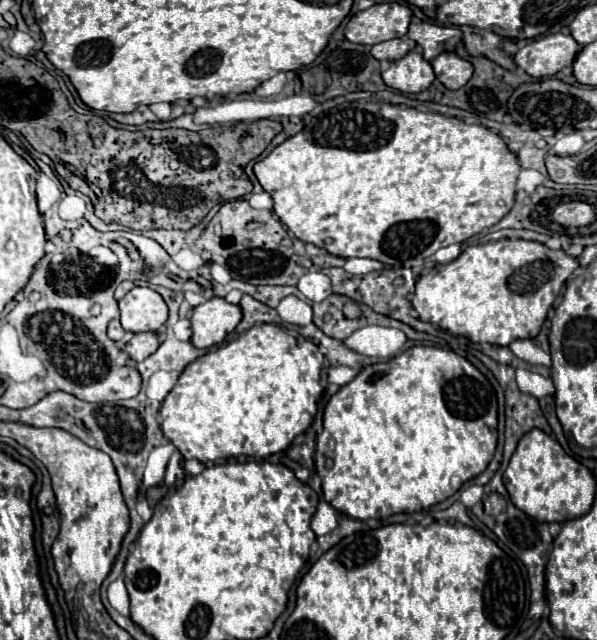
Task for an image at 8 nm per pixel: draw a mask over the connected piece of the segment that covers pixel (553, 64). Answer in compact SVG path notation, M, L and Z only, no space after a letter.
M553 33L519 49L515 53L515 63L531 77L553 77L573 63L579 49L581 45L569 33Z

